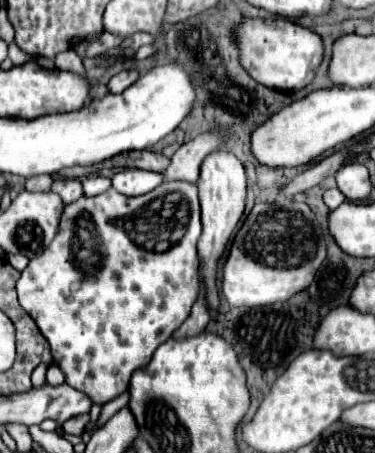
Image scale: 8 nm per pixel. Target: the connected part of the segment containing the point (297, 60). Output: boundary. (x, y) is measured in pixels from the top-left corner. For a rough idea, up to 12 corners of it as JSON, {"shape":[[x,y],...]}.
{"shape":[[286,18],[240,24],[258,84],[298,92],[324,60],[322,38]]}

